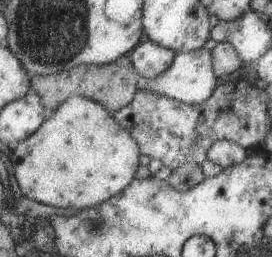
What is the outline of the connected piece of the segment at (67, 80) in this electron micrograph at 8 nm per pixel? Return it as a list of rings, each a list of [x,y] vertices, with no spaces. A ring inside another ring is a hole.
[[[120,55],[115,61],[108,64],[81,64],[70,70],[63,70],[43,77],[35,74],[29,75],[29,79],[30,89],[41,98],[41,103],[48,114],[54,113],[63,100],[76,95],[91,98],[100,103],[109,113],[113,113],[133,99],[134,93],[141,84],[141,79],[135,73],[127,55]]]

